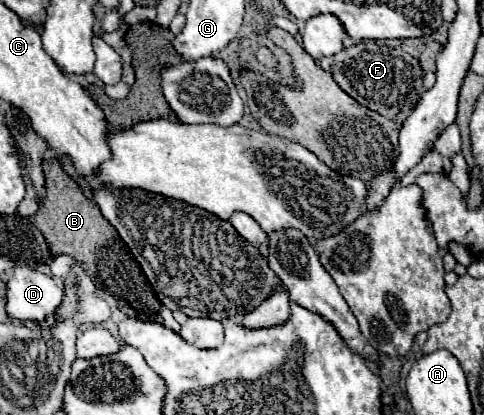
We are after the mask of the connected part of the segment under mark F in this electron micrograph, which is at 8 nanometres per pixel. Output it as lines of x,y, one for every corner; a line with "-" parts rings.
376,40
360,42
356,46
344,48
342,52
330,58
322,58
320,66
328,70
334,76
334,80
340,84
340,88
346,94
350,94
356,102
360,102
362,106
374,112
380,112
390,120
394,120
402,110
410,112
424,94
422,86
424,72
420,68
420,62
408,52
400,48
380,46

